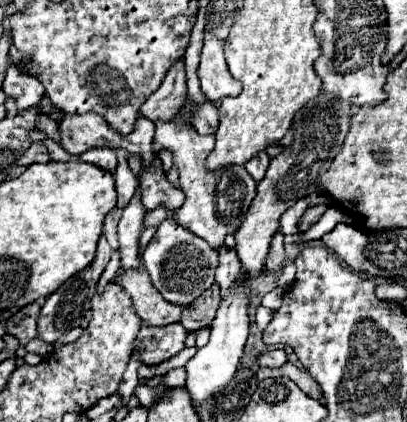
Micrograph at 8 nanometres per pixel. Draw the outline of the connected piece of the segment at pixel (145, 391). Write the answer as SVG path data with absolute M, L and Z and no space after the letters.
M136 386L134 388L134 394L136 394L136 398L140 400L140 404L142 406L150 406L152 404L152 400L154 400L154 396L156 398L160 398L160 394L162 394L164 390L158 390L158 388L150 388L150 386Z

